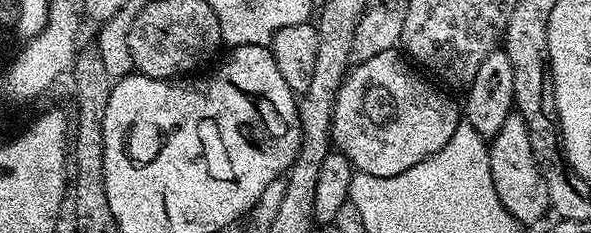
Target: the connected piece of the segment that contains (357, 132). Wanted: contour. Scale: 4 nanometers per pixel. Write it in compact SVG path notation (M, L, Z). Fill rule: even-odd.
M397 48L380 51L380 55L372 55L372 59L359 61L347 72L330 115L330 136L333 148L346 156L357 172L377 177L400 175L416 167L424 158L436 155L436 151L452 139L460 123L459 102L457 105L448 94L437 89L437 84L429 85L425 79Z

